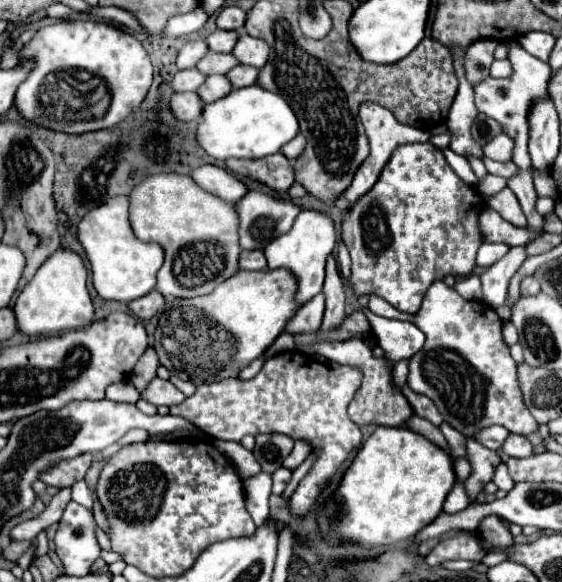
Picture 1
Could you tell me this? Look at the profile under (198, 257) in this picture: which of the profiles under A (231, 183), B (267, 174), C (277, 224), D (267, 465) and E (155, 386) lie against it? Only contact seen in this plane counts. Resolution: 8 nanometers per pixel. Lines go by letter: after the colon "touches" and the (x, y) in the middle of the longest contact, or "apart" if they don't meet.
A: touches (209, 191)
B: apart
C: touches (238, 227)
D: apart
E: apart

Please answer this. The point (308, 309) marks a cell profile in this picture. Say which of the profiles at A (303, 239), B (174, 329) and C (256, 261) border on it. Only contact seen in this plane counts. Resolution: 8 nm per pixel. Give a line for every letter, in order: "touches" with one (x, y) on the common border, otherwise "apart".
A: touches (310, 298)
B: touches (291, 319)
C: apart

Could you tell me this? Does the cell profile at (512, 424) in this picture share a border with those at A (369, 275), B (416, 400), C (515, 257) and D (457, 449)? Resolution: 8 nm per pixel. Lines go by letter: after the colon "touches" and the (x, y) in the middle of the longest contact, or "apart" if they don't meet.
A: touches (400, 310)
B: touches (429, 398)
C: touches (488, 303)
D: touches (461, 434)

